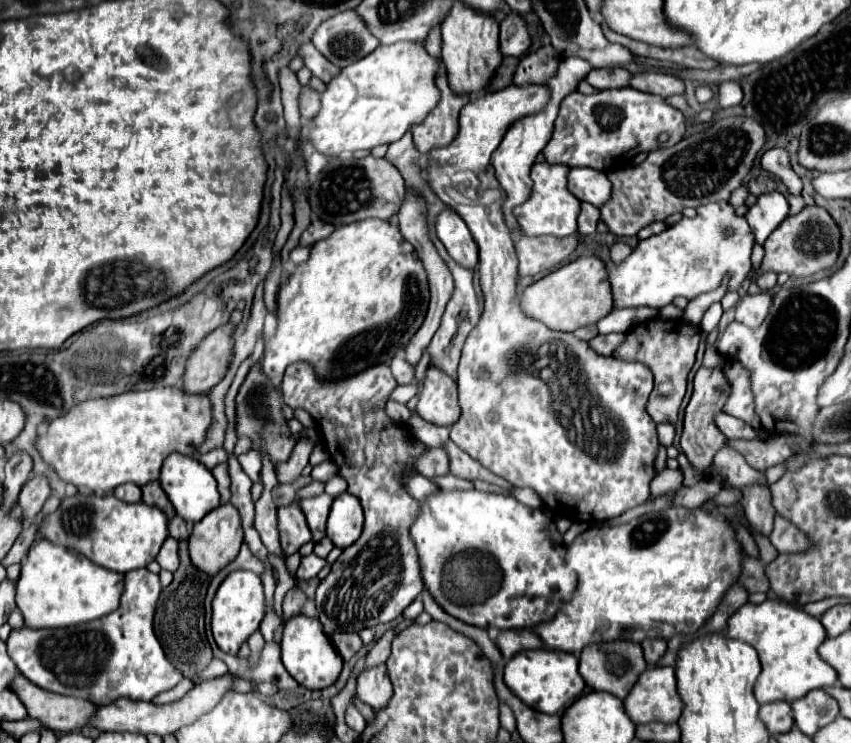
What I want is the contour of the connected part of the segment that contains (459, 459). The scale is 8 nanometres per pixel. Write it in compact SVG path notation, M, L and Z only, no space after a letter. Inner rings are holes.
M447 443L445 445L447 453L449 453L449 459L451 459L451 473L459 479L467 479L467 481L487 481L487 483L493 483L493 485L499 485L507 491L513 489L513 485L497 475L493 475L491 471L487 471L481 463L477 463L475 459L471 459L463 449L459 449L455 443Z

